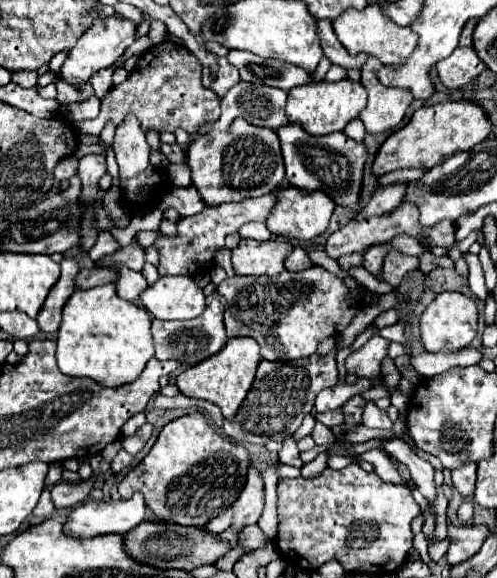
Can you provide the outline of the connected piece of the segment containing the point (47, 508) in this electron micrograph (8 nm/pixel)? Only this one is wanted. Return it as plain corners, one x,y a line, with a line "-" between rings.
46,486
46,490
42,492
42,496
40,496
40,500
38,500
36,508
34,508
34,516
38,520
44,520
44,518
50,518
52,512
54,512
54,502
50,498
50,488

